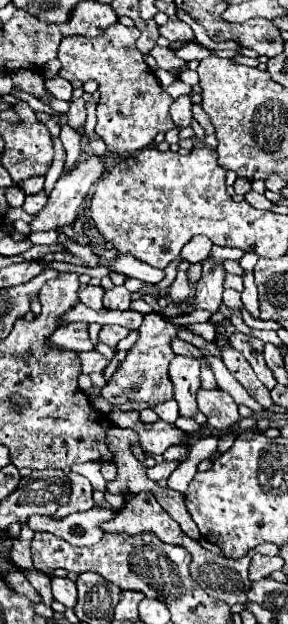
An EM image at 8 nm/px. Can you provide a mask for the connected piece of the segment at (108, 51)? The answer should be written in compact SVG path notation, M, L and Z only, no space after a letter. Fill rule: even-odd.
M112 24L102 36L68 36L60 42L58 60L62 62L60 76L66 80L96 80L100 84L100 100L96 107L96 134L106 142L108 150L114 154L134 154L152 144L158 132L168 132L174 126L168 108L174 102L166 94L146 64L144 56L136 48L140 30Z

